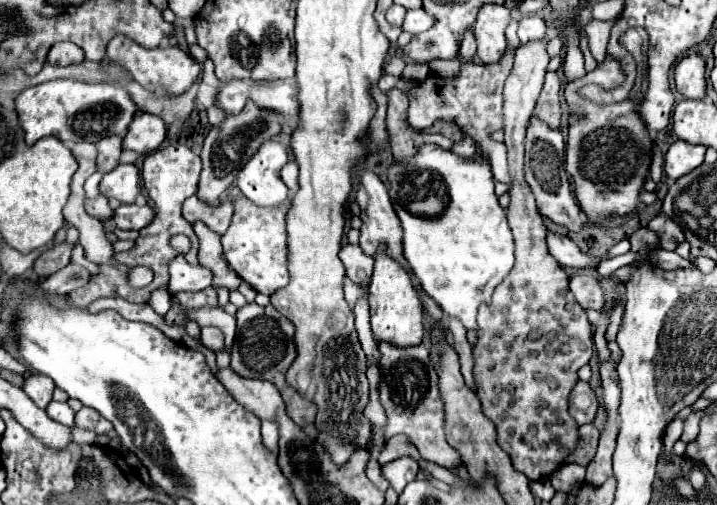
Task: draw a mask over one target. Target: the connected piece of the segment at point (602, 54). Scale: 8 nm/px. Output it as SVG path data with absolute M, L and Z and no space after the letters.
M592 20L586 26L586 34L590 40L590 52L596 58L598 64L604 62L606 58L606 44L608 44L608 36L610 36L610 28L616 20L610 22L600 22L600 20Z

